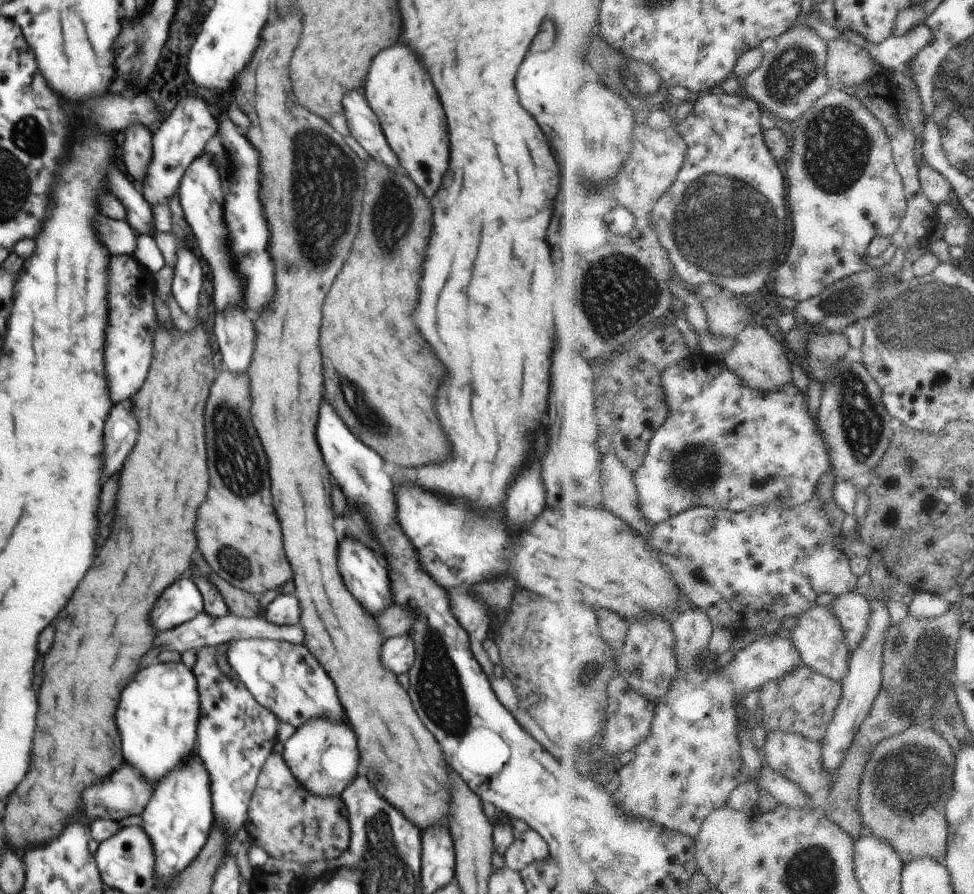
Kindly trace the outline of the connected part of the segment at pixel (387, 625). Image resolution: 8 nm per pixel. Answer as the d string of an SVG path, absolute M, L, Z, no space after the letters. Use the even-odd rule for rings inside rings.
M392 604L377 614L376 624L383 639L408 635L418 613L400 605Z

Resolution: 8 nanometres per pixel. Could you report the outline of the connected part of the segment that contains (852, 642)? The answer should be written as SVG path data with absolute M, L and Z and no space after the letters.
M849 592L837 597L832 606L845 628L851 651L856 652L869 632L870 619L873 618L872 600L858 592Z

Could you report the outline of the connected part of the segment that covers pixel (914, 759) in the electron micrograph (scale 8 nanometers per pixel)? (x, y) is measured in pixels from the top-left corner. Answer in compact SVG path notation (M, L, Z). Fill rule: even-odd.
M914 725L914 728L909 728L906 732L884 739L875 748L873 759L867 766L861 786L864 822L876 836L894 842L896 848L902 852L902 858L908 862L906 864L928 856L944 862L948 856L951 826L947 816L947 806L954 795L958 754L946 734L945 729Z

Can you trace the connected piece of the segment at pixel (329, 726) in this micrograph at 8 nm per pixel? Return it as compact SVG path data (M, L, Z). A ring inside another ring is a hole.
M310 720L305 722L296 732L283 742L283 759L294 775L294 778L310 793L319 797L340 797L342 791L348 788L357 777L358 762L360 762L360 752L356 744L356 734L350 726L332 722L332 720Z

